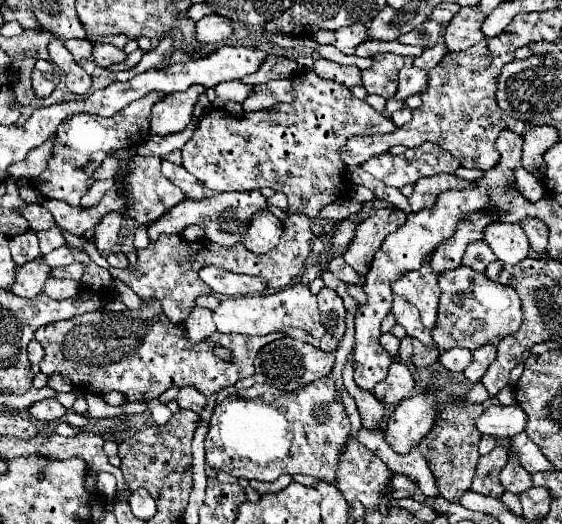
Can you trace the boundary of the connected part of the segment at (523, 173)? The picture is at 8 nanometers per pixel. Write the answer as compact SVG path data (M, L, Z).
M515 168L515 180L513 180L513 188L519 190L521 196L525 196L527 200L531 202L537 202L543 194L545 194L545 188L543 184L533 176L529 174L525 168Z

